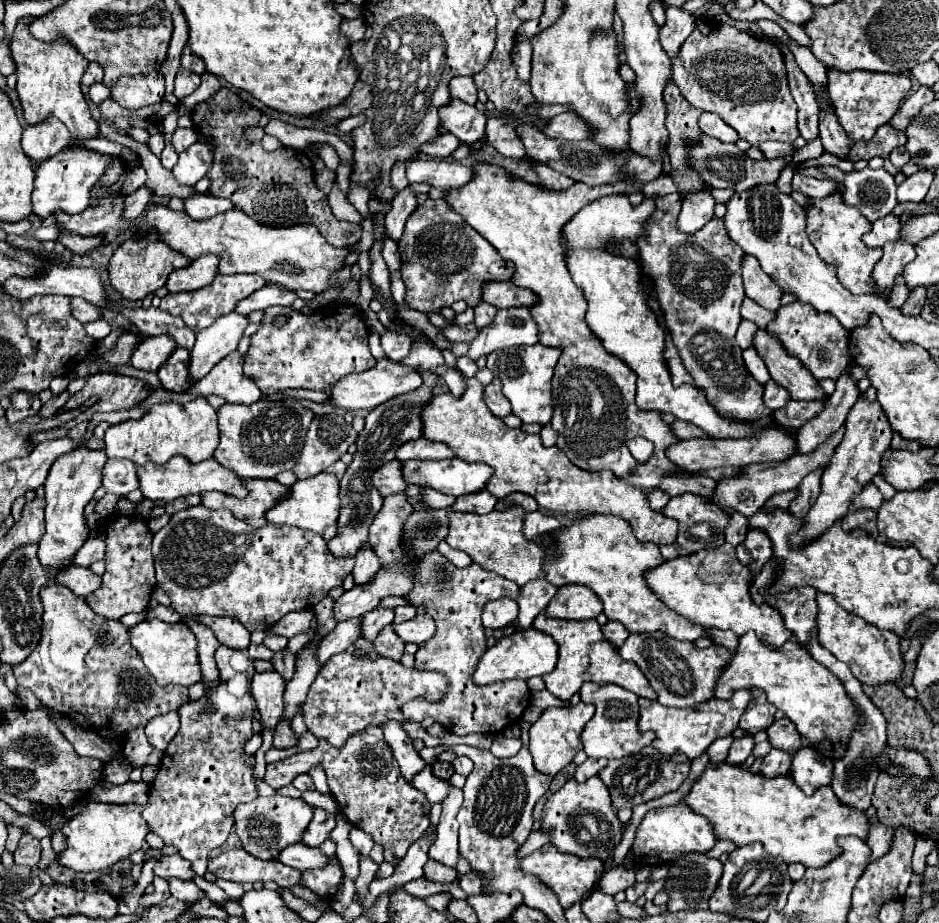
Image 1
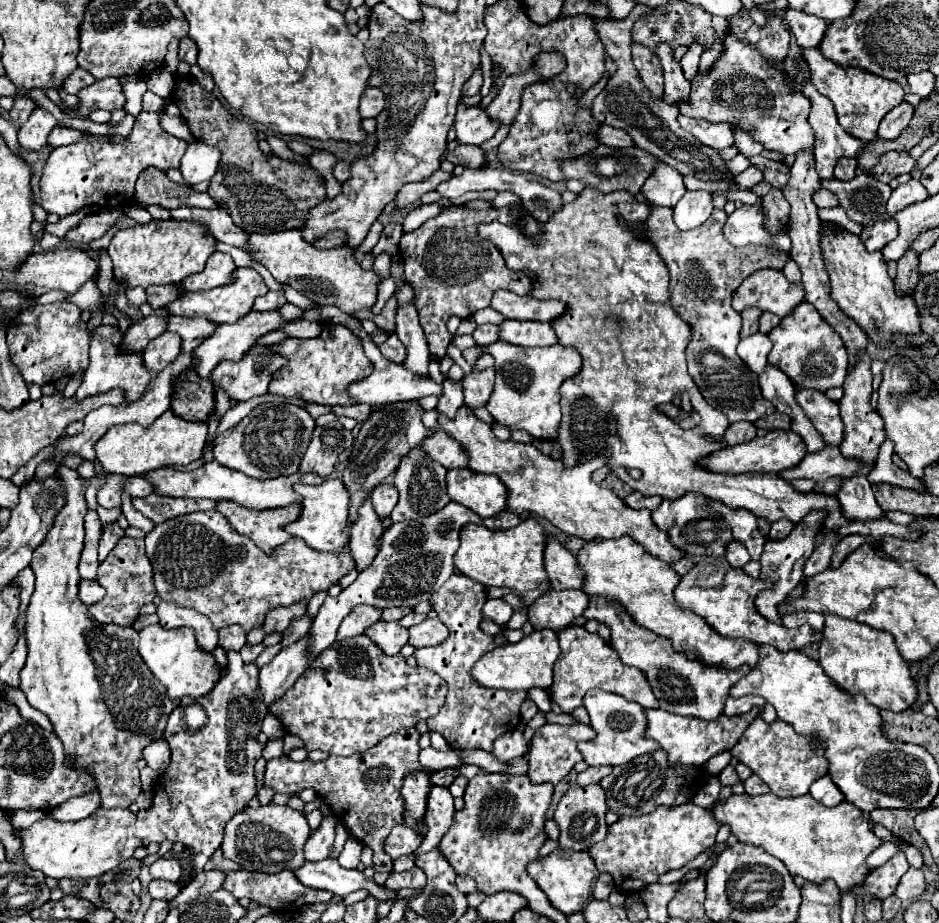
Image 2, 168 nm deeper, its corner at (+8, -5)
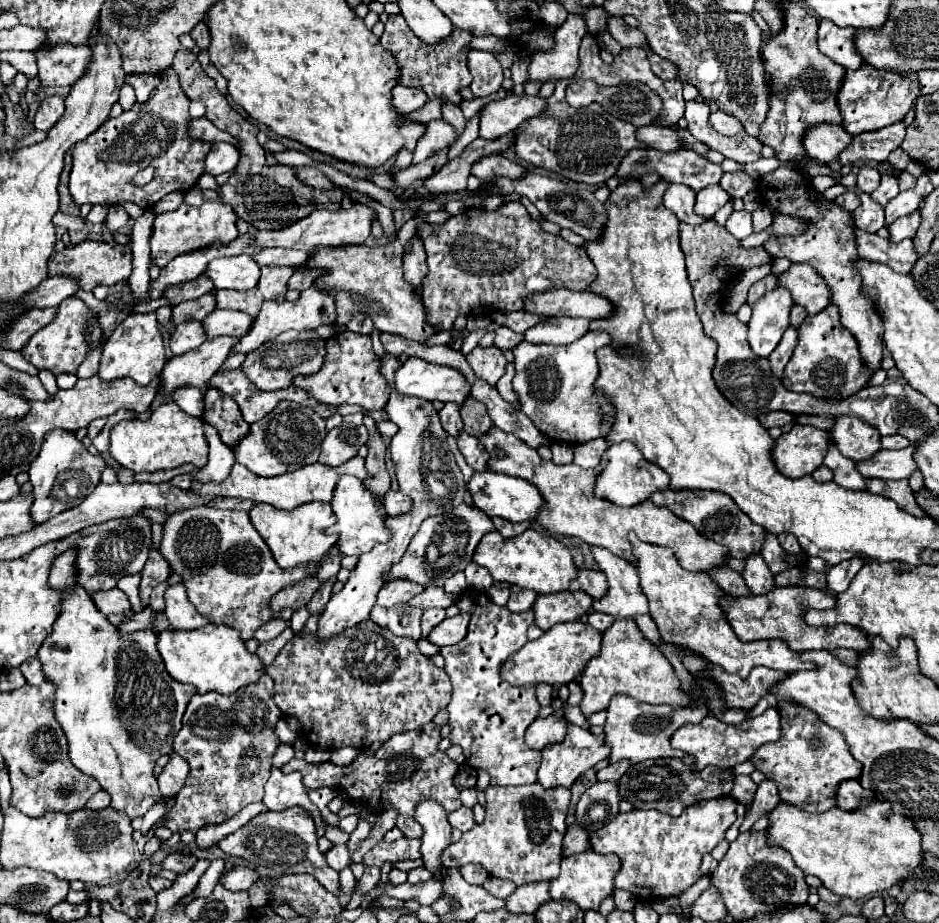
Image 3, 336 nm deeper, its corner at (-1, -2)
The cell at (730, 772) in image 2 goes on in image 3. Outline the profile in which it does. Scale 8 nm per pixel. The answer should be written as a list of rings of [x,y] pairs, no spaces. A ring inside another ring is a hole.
[[[735,775],[733,777],[733,791],[731,797],[737,799],[741,805],[749,805],[753,801],[753,793],[755,793],[757,785],[749,775]]]

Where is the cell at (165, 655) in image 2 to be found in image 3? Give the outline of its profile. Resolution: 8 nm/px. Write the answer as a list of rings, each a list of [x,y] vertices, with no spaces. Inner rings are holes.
[[[209,623],[201,629],[193,631],[179,631],[179,629],[165,629],[157,635],[157,649],[163,657],[167,673],[179,681],[193,685],[197,693],[219,691],[219,693],[233,693],[243,685],[257,681],[263,671],[263,665],[257,655],[251,655],[243,639],[237,631],[227,629],[225,625]]]

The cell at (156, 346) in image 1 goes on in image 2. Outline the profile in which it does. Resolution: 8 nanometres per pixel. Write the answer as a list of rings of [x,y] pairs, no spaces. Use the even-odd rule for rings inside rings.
[[[164,332],[148,344],[144,350],[144,366],[150,372],[160,372],[180,354],[180,336],[176,332]]]

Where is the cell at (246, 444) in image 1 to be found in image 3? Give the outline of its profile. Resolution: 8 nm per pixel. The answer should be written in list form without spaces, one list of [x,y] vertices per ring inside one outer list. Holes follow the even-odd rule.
[[[281,401],[269,415],[265,415],[261,421],[255,421],[249,427],[249,433],[233,447],[235,461],[259,477],[275,477],[287,471],[295,471],[317,461],[325,433],[325,419],[313,409],[293,401]]]

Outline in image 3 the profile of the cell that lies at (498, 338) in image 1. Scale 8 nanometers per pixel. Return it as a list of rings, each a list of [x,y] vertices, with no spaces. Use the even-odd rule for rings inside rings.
[[[549,317],[535,327],[525,331],[527,343],[549,343],[549,345],[569,345],[587,333],[587,319],[571,317]]]

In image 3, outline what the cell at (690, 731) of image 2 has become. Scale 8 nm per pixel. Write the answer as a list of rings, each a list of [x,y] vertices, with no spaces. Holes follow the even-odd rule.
[[[769,707],[759,717],[747,719],[741,725],[727,725],[713,715],[707,715],[699,725],[689,723],[689,725],[683,725],[681,729],[677,729],[677,733],[673,733],[673,737],[671,737],[671,745],[673,745],[673,749],[681,749],[681,751],[689,753],[691,757],[695,757],[697,769],[703,769],[705,765],[733,767],[737,763],[747,761],[755,753],[755,749],[761,747],[763,743],[777,741],[777,737],[781,737],[779,713],[777,713],[777,709]]]

